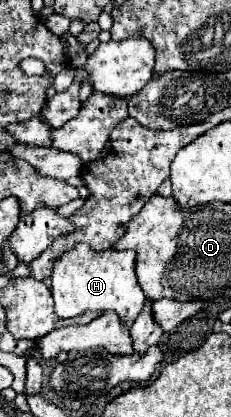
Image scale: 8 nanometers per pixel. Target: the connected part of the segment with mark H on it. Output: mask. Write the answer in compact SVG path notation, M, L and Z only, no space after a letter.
M84 242L76 244L74 250L66 252L60 260L56 260L52 272L52 298L56 316L74 318L86 310L100 310L100 312L114 310L120 316L122 324L130 328L146 302L146 296L134 274L134 264L136 264L134 250L94 252Z

